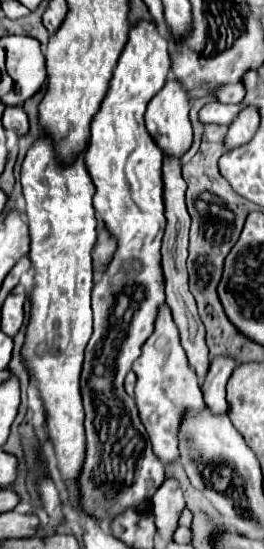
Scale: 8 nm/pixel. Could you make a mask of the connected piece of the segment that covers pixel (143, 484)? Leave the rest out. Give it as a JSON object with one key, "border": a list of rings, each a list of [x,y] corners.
{"border":[[[140,19],[136,25],[130,27],[130,35],[128,35],[128,43],[126,47],[122,49],[122,55],[118,59],[118,65],[114,69],[114,77],[110,81],[110,89],[106,93],[106,99],[102,101],[100,105],[100,111],[96,113],[94,121],[92,121],[92,139],[90,139],[90,147],[84,155],[84,163],[86,163],[86,169],[90,173],[90,177],[94,179],[94,185],[96,185],[96,195],[94,195],[94,209],[98,211],[98,215],[102,217],[102,221],[106,221],[106,225],[110,225],[110,233],[114,233],[114,237],[118,237],[118,253],[114,253],[112,261],[110,261],[110,267],[106,269],[106,273],[100,277],[98,283],[94,283],[94,289],[92,289],[92,311],[94,311],[94,335],[86,347],[86,359],[84,359],[84,371],[82,371],[82,399],[84,399],[84,411],[86,411],[86,437],[88,437],[88,451],[86,451],[86,461],[84,461],[84,469],[82,469],[82,475],[80,475],[80,487],[82,487],[82,507],[88,511],[88,513],[94,513],[94,517],[98,517],[98,521],[106,521],[106,515],[108,515],[108,521],[110,517],[114,517],[114,513],[118,513],[118,509],[126,509],[126,505],[146,505],[146,501],[150,501],[150,497],[154,495],[154,491],[158,489],[158,485],[162,485],[164,481],[164,465],[162,461],[154,455],[152,451],[152,445],[150,445],[150,439],[146,437],[146,429],[138,417],[138,409],[134,405],[134,399],[130,395],[126,395],[124,391],[124,377],[126,373],[130,371],[132,363],[140,357],[142,353],[142,345],[146,343],[146,339],[150,337],[150,333],[154,331],[154,321],[158,317],[158,309],[160,305],[164,305],[164,275],[162,275],[162,267],[160,267],[160,245],[162,245],[162,235],[166,227],[166,217],[164,215],[164,203],[162,203],[162,189],[164,189],[164,183],[162,183],[162,151],[154,145],[152,137],[146,133],[146,127],[144,127],[144,111],[146,111],[146,105],[148,101],[164,87],[166,83],[166,75],[170,71],[170,55],[168,55],[168,41],[158,33],[158,27],[154,21],[144,21]]]}

